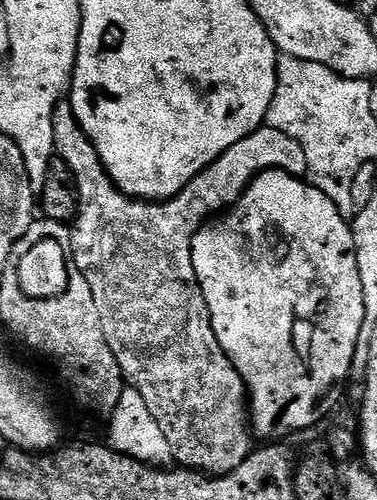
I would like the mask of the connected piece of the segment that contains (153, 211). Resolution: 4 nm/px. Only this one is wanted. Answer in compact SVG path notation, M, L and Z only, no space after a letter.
M61 100L54 108L54 148L56 149L55 157L67 164L70 172L76 178L76 187L80 197L80 213L77 214L75 223L70 230L70 258L74 263L75 269L76 266L80 269L80 274L84 277L85 284L92 289L90 301L96 305L96 311L102 324L102 332L106 336L106 344L110 348L110 352L114 352L114 360L118 360L125 383L131 389L137 390L140 393L142 400L146 402L146 408L150 408L150 416L154 416L158 428L162 428L166 440L172 445L173 459L183 469L199 472L204 476L229 474L234 468L238 468L238 464L242 464L242 460L246 460L254 449L254 434L250 429L250 399L244 389L242 376L236 371L234 364L226 356L222 344L218 344L218 336L214 336L212 317L208 311L206 296L202 296L202 288L198 284L196 273L194 272L192 238L213 216L219 215L221 212L235 206L237 200L244 194L244 189L262 172L267 170L285 170L287 174L292 174L296 178L304 178L308 174L308 165L306 164L306 152L302 152L302 144L298 144L298 140L287 138L282 132L278 132L265 124L260 129L254 131L249 138L238 140L238 144L234 144L226 152L222 152L222 156L218 160L211 162L194 180L190 180L190 184L186 184L186 188L182 188L182 192L178 192L172 198L166 198L159 202L145 202L130 198L112 183L110 176L104 170L102 160L98 156L92 141L82 132L78 120L73 116L72 103L68 100Z

